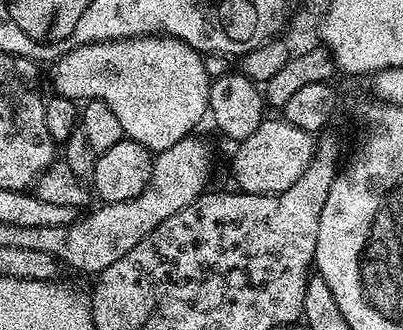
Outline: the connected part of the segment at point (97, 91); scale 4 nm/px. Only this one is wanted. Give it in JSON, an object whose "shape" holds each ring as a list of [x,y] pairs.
{"shape":[[[165,35],[93,42],[56,59],[52,67],[54,91],[62,98],[76,102],[103,101],[118,117],[130,141],[143,144],[152,153],[158,154],[188,137],[194,131],[192,129],[208,115],[211,74],[208,74],[203,61],[200,51]]]}

